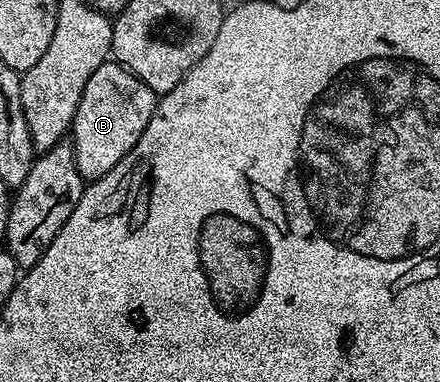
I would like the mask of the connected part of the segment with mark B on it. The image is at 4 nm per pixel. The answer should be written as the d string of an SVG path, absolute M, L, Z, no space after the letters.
M107 62L87 78L83 94L79 98L79 110L75 110L71 143L75 150L75 166L82 180L92 182L103 178L137 145L151 114L157 108L159 96L147 87L135 74L116 62Z

